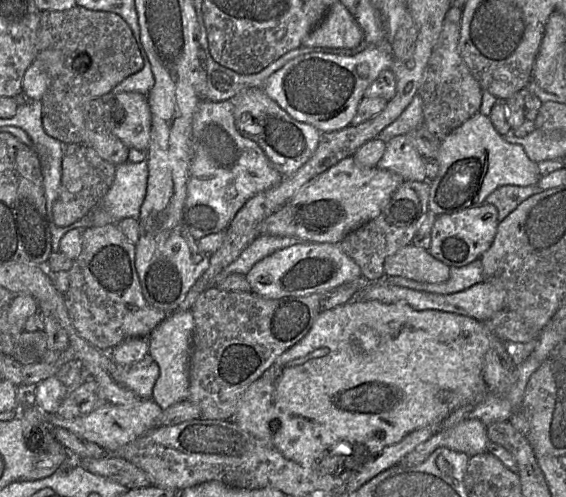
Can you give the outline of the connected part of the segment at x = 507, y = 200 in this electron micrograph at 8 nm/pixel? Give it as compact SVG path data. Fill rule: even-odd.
M503 185L495 189L485 200L498 209L498 222L503 221L517 206L529 197L541 193L538 185Z

